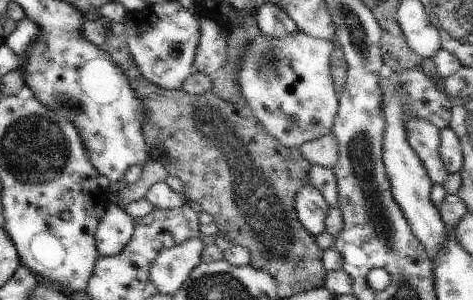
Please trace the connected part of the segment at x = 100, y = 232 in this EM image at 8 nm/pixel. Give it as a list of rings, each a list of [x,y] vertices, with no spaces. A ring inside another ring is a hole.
[[[110,203],[96,230],[95,242],[100,257],[115,255],[131,240],[136,223],[124,208]]]

